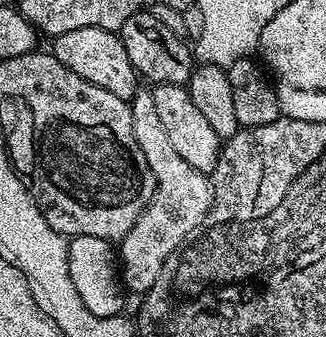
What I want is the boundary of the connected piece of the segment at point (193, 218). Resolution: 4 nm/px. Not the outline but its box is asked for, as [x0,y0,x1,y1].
[120,90,214,294]

